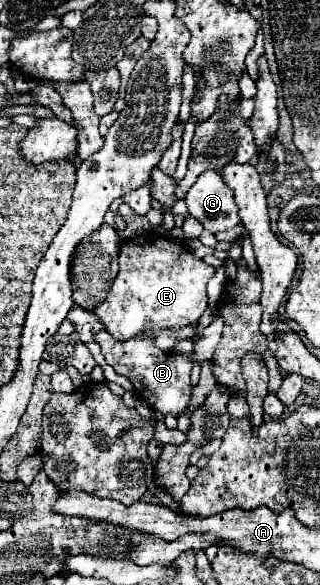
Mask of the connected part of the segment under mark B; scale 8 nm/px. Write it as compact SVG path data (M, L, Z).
M106 330L98 332L94 340L100 344L106 362L122 376L126 376L134 386L138 398L142 398L154 410L160 410L164 416L180 416L186 412L192 396L190 386L190 368L192 362L186 356L174 352L162 352L154 346L154 336L138 336L130 340L116 340Z

